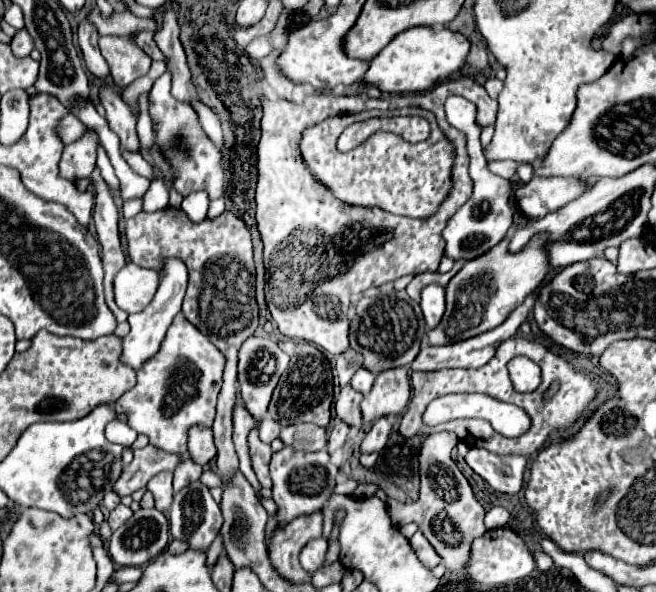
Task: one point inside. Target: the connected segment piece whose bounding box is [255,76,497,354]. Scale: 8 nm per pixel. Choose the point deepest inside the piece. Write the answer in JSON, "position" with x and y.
{"position":[343,250]}

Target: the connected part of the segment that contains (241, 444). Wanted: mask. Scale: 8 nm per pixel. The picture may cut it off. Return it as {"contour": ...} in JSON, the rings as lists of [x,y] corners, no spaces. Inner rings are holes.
{"contour":[[[237,402],[233,408],[233,444],[235,444],[237,456],[239,456],[239,470],[251,482],[251,486],[255,488],[255,492],[259,496],[261,484],[257,482],[257,478],[253,474],[251,460],[249,460],[249,448],[247,448],[247,434],[249,434],[249,428],[253,428],[253,426],[255,426],[253,416],[245,410],[245,406],[241,402]]]}

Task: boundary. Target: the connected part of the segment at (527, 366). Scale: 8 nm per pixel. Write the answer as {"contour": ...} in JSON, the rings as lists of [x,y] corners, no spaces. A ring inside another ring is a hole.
{"contour":[[[517,356],[509,362],[509,376],[519,392],[533,392],[541,384],[541,368],[535,362],[529,362],[525,356]]]}

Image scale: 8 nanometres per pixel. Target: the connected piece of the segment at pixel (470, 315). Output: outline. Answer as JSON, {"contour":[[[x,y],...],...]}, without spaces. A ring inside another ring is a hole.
{"contour":[[[537,236],[519,254],[509,254],[509,240],[505,238],[487,254],[465,262],[465,266],[447,284],[447,310],[437,328],[427,330],[429,344],[445,346],[461,342],[499,326],[517,306],[523,304],[531,292],[543,284],[547,272],[551,270],[545,254],[545,240],[545,236]]]}

